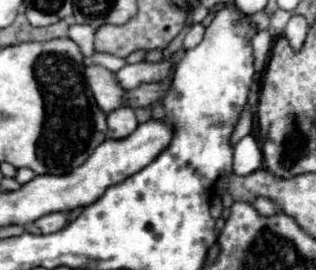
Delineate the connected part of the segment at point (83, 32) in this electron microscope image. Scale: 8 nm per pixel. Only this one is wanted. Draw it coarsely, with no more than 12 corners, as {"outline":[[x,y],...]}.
{"outline":[[73,23],[69,39],[83,49],[85,57],[93,53],[91,25]]}

